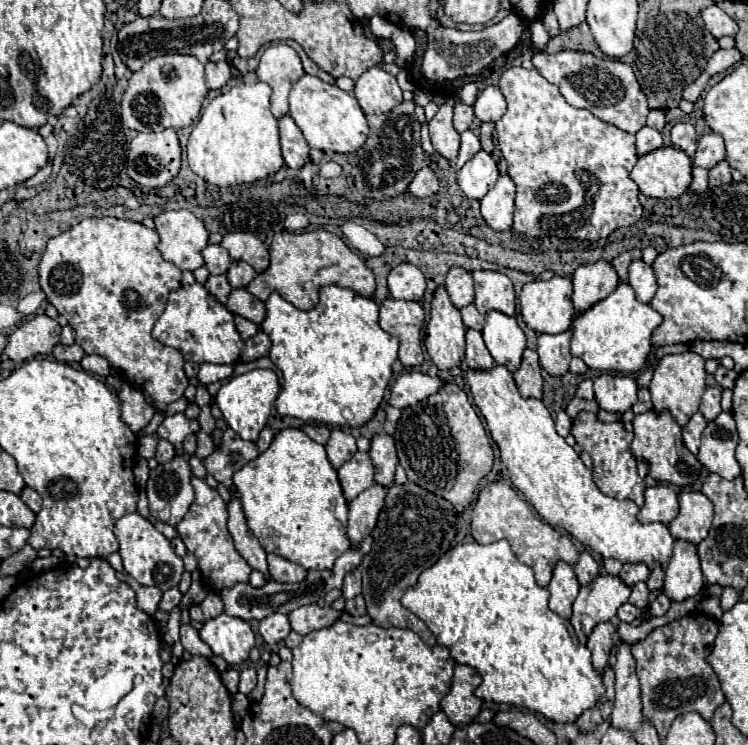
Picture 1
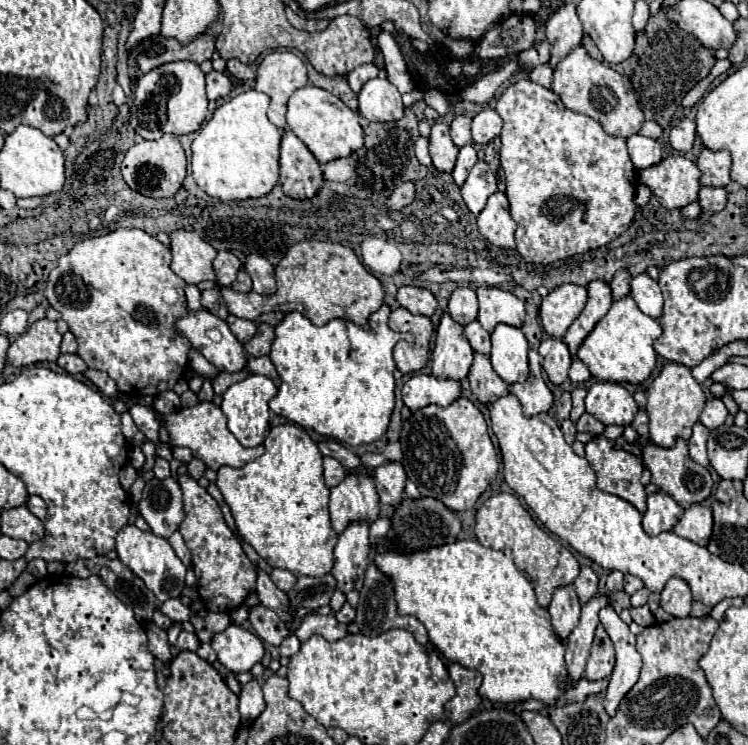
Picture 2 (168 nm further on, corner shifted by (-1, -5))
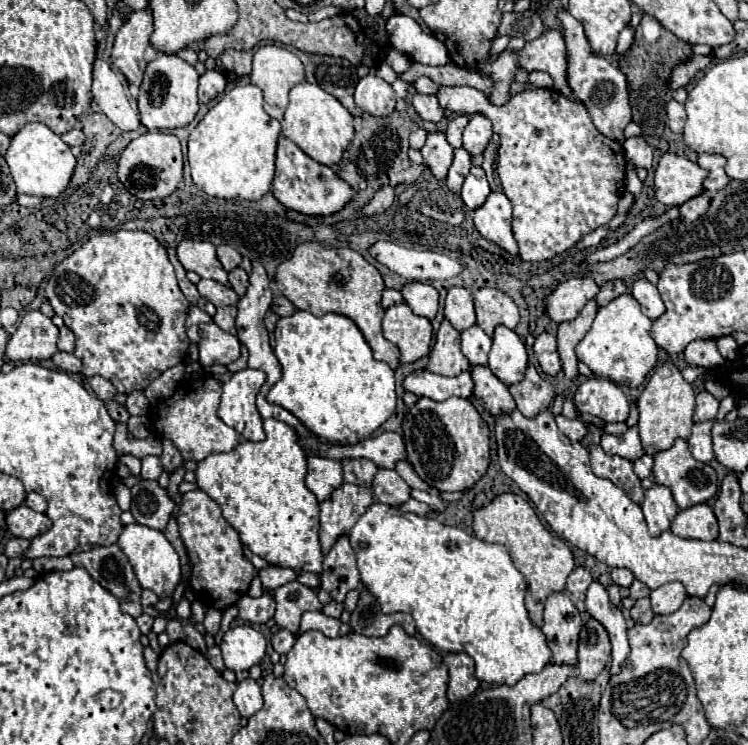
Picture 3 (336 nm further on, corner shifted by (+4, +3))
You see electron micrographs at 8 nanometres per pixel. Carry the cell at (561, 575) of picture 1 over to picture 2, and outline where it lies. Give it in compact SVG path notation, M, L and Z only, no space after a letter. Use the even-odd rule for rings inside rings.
M572 584L558 586L554 590L548 612L552 616L552 626L558 634L558 638L562 638L562 642L566 642L566 636L574 630L574 626L580 620L580 602L578 602L576 590Z

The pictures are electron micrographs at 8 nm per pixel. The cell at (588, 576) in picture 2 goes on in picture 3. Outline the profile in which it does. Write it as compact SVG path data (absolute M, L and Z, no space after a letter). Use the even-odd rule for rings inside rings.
M575 568L569 578L567 578L567 594L571 596L571 602L577 606L577 610L581 614L585 614L585 592L587 592L587 586L593 582L591 574L587 568Z

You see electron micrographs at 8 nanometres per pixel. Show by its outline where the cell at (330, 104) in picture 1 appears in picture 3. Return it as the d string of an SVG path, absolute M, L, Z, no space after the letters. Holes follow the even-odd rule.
M301 82L289 92L289 106L285 110L285 128L283 136L297 144L307 156L321 164L339 164L343 160L343 152L353 140L353 116L349 110L329 92L321 90L315 84Z

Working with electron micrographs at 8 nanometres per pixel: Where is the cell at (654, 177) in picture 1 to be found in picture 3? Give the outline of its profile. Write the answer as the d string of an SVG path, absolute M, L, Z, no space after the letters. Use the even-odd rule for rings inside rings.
M663 154L655 170L655 198L665 206L681 206L703 192L707 172L677 154Z

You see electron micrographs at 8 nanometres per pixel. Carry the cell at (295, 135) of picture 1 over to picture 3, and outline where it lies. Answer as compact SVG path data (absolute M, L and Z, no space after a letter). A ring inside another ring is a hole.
M285 136L279 138L277 172L271 184L271 192L285 208L301 212L305 216L329 216L329 214L341 212L355 194L353 188L333 168L315 162Z

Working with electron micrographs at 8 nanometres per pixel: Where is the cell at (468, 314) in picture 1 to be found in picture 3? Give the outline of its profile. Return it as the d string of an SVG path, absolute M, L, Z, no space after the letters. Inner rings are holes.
M471 326L461 332L461 352L471 366L487 366L489 350L491 338L479 326Z

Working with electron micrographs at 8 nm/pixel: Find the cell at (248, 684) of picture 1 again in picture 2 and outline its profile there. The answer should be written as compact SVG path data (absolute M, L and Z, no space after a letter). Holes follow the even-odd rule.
M250 680L248 684L242 686L242 692L240 692L240 714L242 718L246 720L246 724L254 722L260 712L264 710L264 698L262 698L262 688L256 680Z

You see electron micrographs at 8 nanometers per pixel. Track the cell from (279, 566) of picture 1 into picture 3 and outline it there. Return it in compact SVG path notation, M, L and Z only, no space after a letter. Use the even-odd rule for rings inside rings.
M267 566L263 570L259 570L259 578L265 590L275 590L291 580L297 578L297 574L291 568L281 568L281 566Z

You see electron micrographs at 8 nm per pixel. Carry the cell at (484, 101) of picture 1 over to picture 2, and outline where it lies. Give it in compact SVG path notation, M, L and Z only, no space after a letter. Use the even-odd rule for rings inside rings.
M490 106L482 108L472 120L472 138L476 144L490 142L492 138L496 138L500 134L500 130L502 130L502 118Z

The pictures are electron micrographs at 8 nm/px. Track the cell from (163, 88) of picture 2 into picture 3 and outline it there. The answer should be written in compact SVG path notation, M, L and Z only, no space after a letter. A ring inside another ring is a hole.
M159 54L157 60L149 62L137 98L143 126L147 130L173 130L191 124L199 110L197 80L199 74L195 72L195 68L175 54Z

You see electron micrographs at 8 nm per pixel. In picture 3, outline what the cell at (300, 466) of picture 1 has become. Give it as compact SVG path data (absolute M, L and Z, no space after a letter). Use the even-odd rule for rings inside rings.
M275 418L263 420L267 438L263 442L239 442L231 452L211 454L197 464L195 476L199 490L207 492L223 510L225 520L241 534L241 542L257 556L273 566L295 566L303 572L321 574L321 546L319 546L319 502L305 486L307 454L291 426Z

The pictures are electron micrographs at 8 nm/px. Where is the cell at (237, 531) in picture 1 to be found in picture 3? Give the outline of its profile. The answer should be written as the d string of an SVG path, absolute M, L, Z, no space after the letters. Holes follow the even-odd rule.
M297 580L273 590L273 596L277 602L275 622L295 636L299 634L301 614L309 610L321 610L321 602L317 600L317 594L309 586Z

